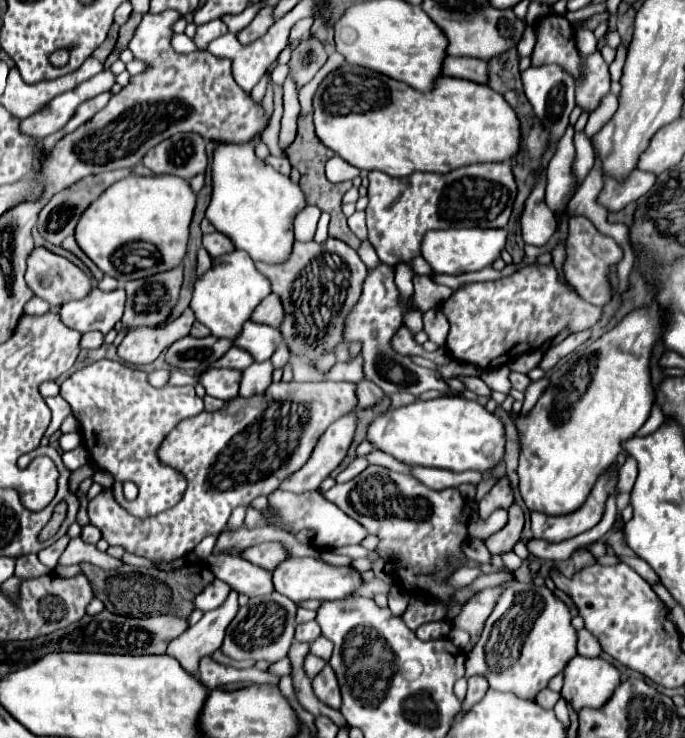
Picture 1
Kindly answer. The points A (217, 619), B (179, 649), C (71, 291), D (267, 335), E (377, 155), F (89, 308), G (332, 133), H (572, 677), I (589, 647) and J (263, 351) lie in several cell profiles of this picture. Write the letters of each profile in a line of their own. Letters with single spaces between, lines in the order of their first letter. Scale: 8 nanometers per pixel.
A B
C
D J
E G
F
H
I

